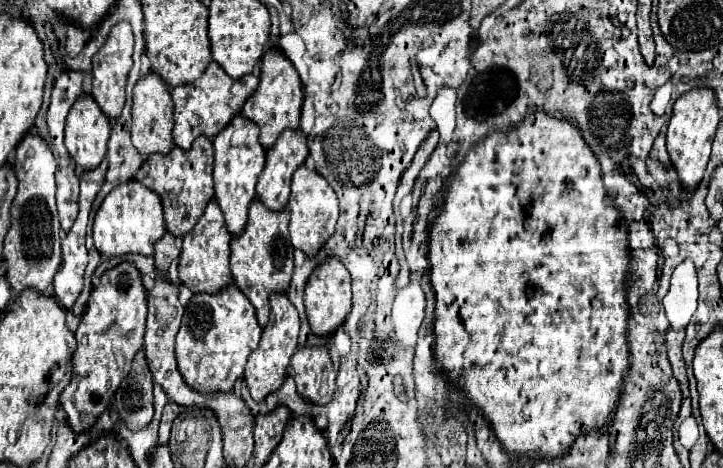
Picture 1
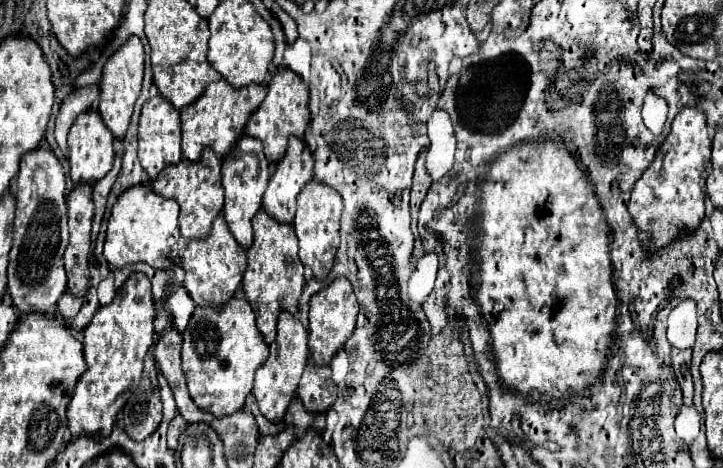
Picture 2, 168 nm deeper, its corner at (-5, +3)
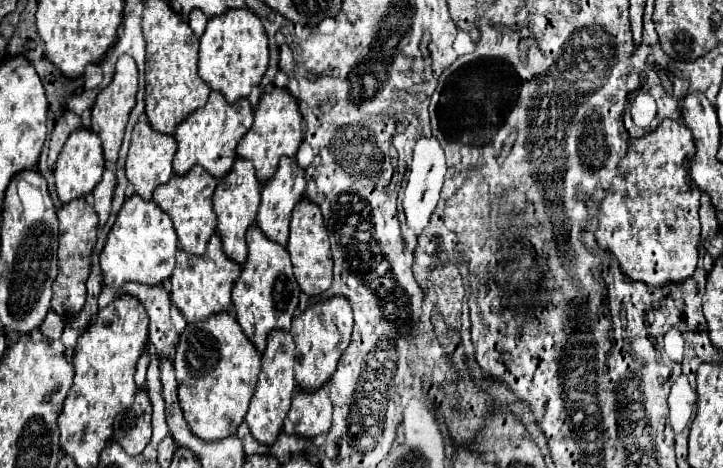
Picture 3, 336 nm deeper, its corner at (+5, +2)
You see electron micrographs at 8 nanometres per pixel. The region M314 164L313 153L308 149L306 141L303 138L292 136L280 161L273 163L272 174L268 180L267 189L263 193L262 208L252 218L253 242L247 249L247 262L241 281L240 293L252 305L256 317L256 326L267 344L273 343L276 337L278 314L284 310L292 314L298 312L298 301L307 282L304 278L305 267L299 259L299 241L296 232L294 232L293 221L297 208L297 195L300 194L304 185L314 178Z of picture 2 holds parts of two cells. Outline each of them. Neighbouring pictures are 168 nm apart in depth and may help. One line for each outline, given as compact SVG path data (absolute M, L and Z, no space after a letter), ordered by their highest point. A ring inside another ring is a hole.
M292 136L280 161L273 163L272 174L268 180L267 189L263 193L261 209L282 223L293 224L297 208L297 195L300 194L304 185L314 178L314 164L313 153L308 149L306 141L303 138Z
M260 208L252 218L252 227L253 242L247 249L247 262L240 293L252 305L256 326L264 337L264 342L271 344L277 334L278 314L284 310L292 314L298 312L298 301L307 282L304 278L305 267L299 259L299 241L293 224L282 223Z

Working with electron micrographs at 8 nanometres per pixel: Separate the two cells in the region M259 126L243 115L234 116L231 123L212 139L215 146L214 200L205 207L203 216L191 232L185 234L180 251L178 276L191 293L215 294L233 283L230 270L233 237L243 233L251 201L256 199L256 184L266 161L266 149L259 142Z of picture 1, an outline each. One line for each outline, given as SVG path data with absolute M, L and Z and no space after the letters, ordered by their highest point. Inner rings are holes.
M243 115L234 116L231 123L212 139L215 146L214 200L219 204L227 231L233 237L243 233L247 220L248 208L251 201L256 199L256 184L266 161L266 149L259 142L259 126L250 122Z
M211 200L191 232L183 237L183 247L178 257L179 279L191 290L193 295L199 293L215 294L233 283L233 275L230 270L230 243L232 240L233 235L227 231L219 204L216 200Z

